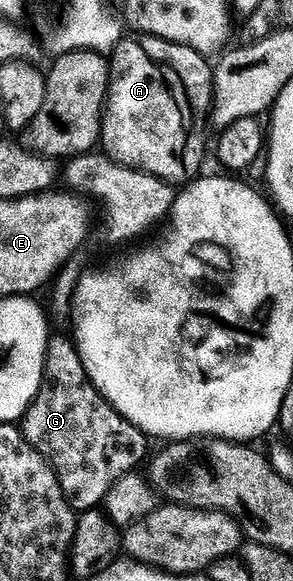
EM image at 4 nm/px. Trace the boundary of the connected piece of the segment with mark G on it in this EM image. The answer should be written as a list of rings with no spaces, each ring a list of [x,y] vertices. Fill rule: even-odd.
[[[53,335],[48,341],[44,359],[44,377],[40,383],[34,402],[22,421],[24,437],[42,453],[56,471],[62,494],[68,505],[77,512],[91,512],[99,509],[108,499],[108,492],[122,477],[129,475],[132,468],[144,455],[147,457],[149,437],[138,426],[131,424],[126,417],[92,385],[88,371],[80,357],[79,347],[71,339]]]

